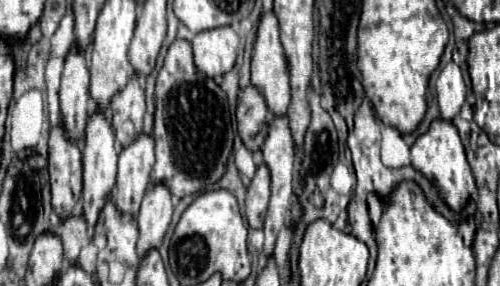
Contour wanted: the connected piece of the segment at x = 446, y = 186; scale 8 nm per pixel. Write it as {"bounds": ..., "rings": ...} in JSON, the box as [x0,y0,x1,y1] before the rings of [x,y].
{"bounds":[411,120,475,212],"rings":[[[433,120],[431,128],[417,138],[417,142],[411,148],[411,164],[415,170],[419,170],[429,182],[433,182],[439,188],[441,200],[453,210],[453,212],[461,212],[467,204],[467,200],[471,198],[471,194],[475,192],[475,180],[471,174],[471,168],[467,164],[465,158],[465,150],[463,144],[459,140],[459,132],[451,122],[445,120]]]}

